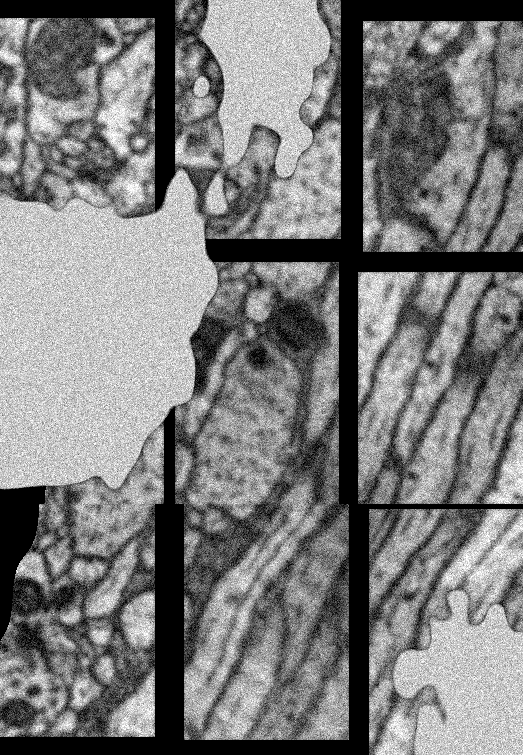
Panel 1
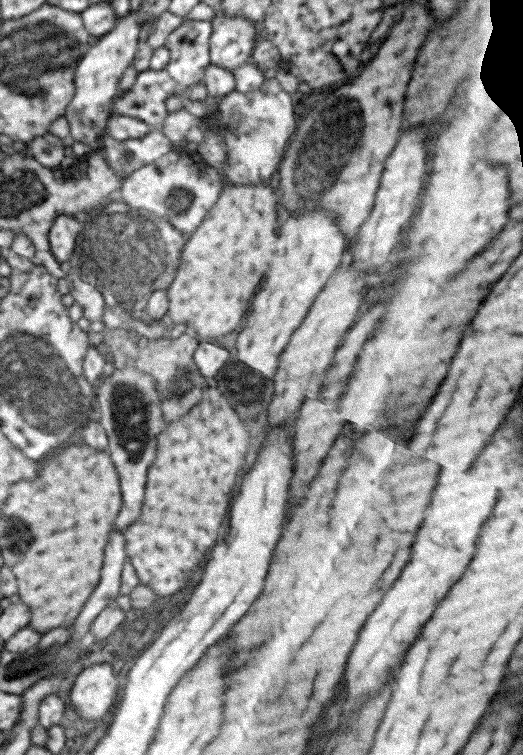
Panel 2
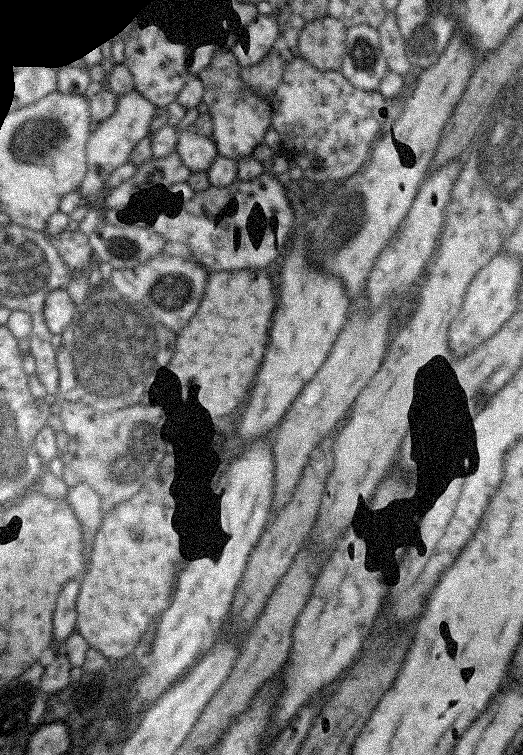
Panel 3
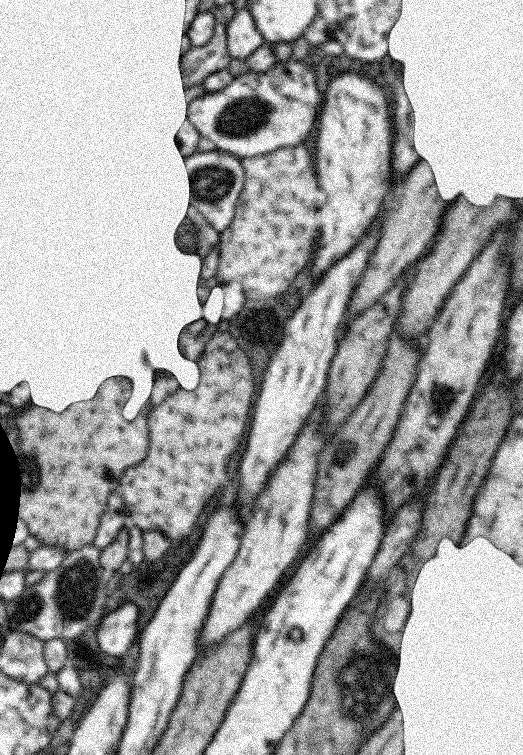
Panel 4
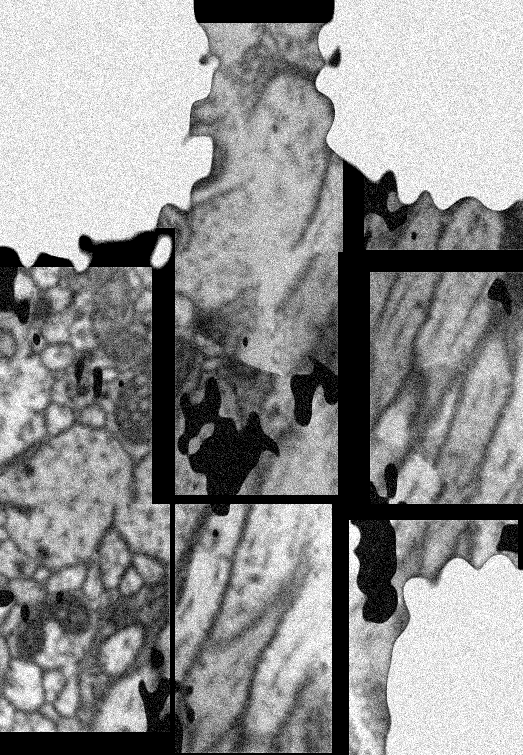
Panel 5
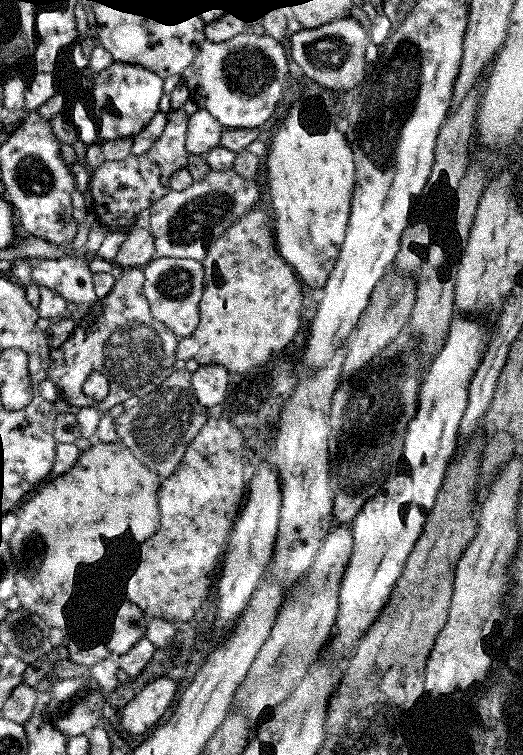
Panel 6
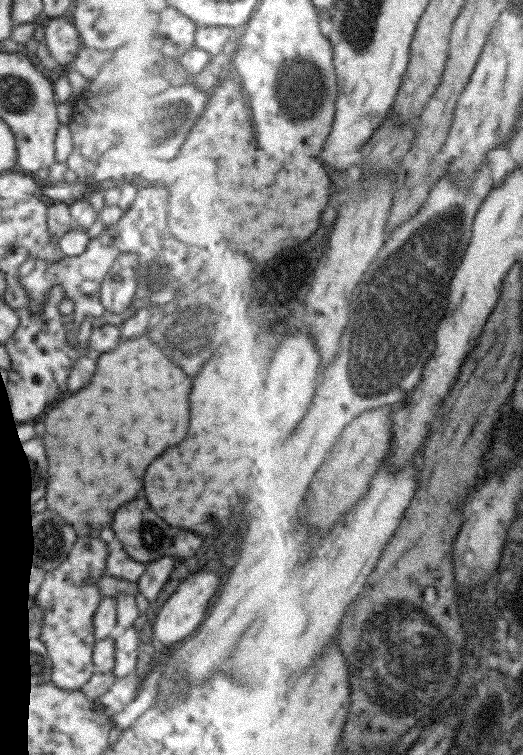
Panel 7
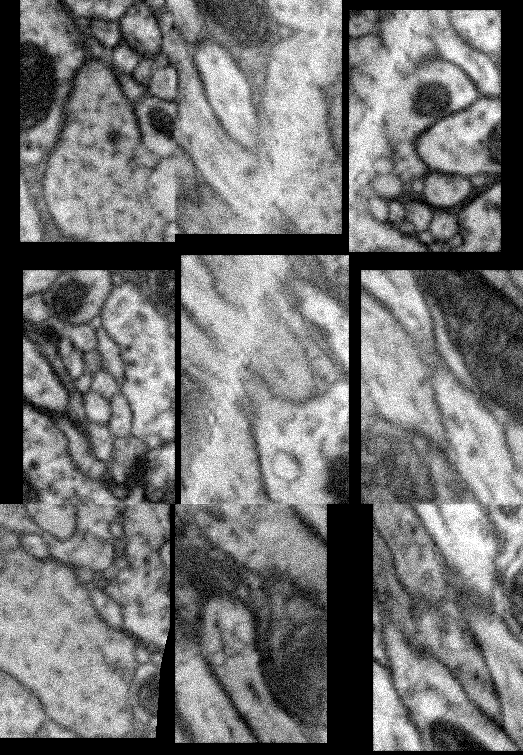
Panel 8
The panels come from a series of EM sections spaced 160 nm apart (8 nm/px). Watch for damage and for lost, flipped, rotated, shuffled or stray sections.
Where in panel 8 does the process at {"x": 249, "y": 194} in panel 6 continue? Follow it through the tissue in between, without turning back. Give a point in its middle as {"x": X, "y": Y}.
{"x": 165, "y": 128}

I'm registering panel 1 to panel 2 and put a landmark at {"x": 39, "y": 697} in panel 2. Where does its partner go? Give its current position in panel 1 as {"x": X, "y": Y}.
{"x": 94, "y": 619}

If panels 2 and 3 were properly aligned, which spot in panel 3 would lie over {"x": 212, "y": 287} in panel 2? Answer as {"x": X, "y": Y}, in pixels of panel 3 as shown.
{"x": 207, "y": 375}

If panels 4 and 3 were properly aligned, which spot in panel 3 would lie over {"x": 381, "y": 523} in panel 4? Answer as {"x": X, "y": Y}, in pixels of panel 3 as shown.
{"x": 324, "y": 643}

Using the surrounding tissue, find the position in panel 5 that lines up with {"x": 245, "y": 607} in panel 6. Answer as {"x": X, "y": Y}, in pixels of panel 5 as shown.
{"x": 224, "y": 568}

